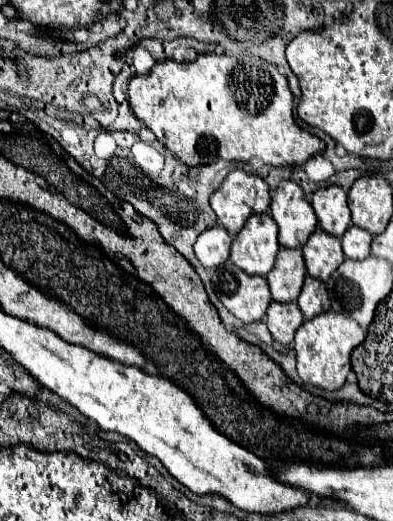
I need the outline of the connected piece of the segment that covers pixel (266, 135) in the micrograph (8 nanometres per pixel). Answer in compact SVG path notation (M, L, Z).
M202 53L194 61L160 61L146 75L130 79L128 103L158 141L188 167L208 165L214 159L248 161L252 157L262 159L266 165L302 165L326 147L324 141L296 125L292 117L294 101L286 77L270 63L254 65L254 57Z

